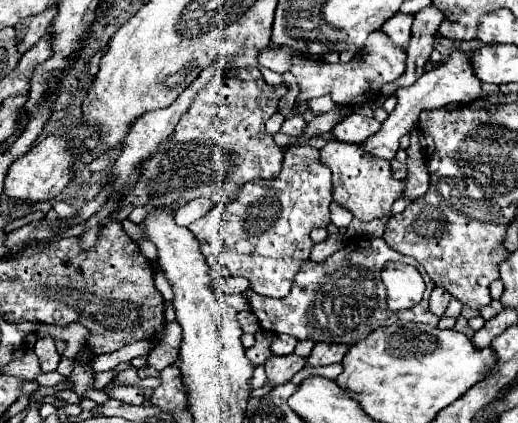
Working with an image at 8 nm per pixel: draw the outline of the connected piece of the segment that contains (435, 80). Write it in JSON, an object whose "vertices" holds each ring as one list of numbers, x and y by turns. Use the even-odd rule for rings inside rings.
{"vertices":[[453,48,451,58,445,64,435,66,429,72,425,72,421,78,417,78,417,82,413,86,399,88,395,92,395,96,397,96,395,110,387,116,381,130,377,134,373,134,371,138,367,138,361,146,377,158,393,160,399,150,399,138,409,134,415,128,421,110,437,110,437,108,443,108,445,104,451,104,451,102,473,102,479,96,479,92,481,92,481,80,475,76,475,70,471,64,471,52,465,52,461,48]]}

